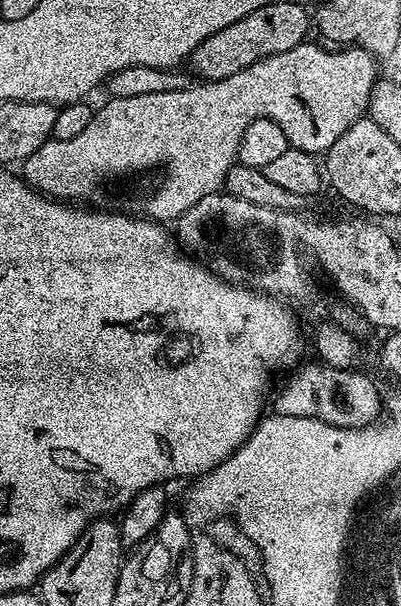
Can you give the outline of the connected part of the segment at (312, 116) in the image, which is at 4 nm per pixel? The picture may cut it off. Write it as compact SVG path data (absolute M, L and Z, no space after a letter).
M306 41L295 49L287 49L287 53L275 53L275 57L267 57L255 65L247 65L247 69L239 69L239 73L231 73L231 77L201 81L181 92L148 93L139 97L110 98L109 103L103 104L101 108L98 106L94 110L91 125L87 125L87 129L83 129L83 133L71 137L71 141L59 141L50 137L43 145L39 145L39 149L35 149L35 153L31 153L31 157L23 160L23 168L25 167L23 178L34 191L39 191L42 195L49 196L50 199L80 201L82 204L101 209L106 206L105 195L113 195L109 199L110 205L108 204L108 206L118 212L154 221L176 221L181 218L183 213L187 213L187 209L191 209L191 205L203 201L203 197L218 194L224 188L227 169L231 169L234 163L238 162L237 150L243 141L243 133L247 129L247 125L251 125L251 121L273 119L275 125L279 125L279 129L283 129L289 146L314 153L328 152L329 147L335 145L335 141L339 141L339 137L343 137L345 130L366 114L369 98L373 96L373 89L379 82L377 63L378 60L374 56L370 55L368 51L361 50L360 47L330 49L328 46Z

